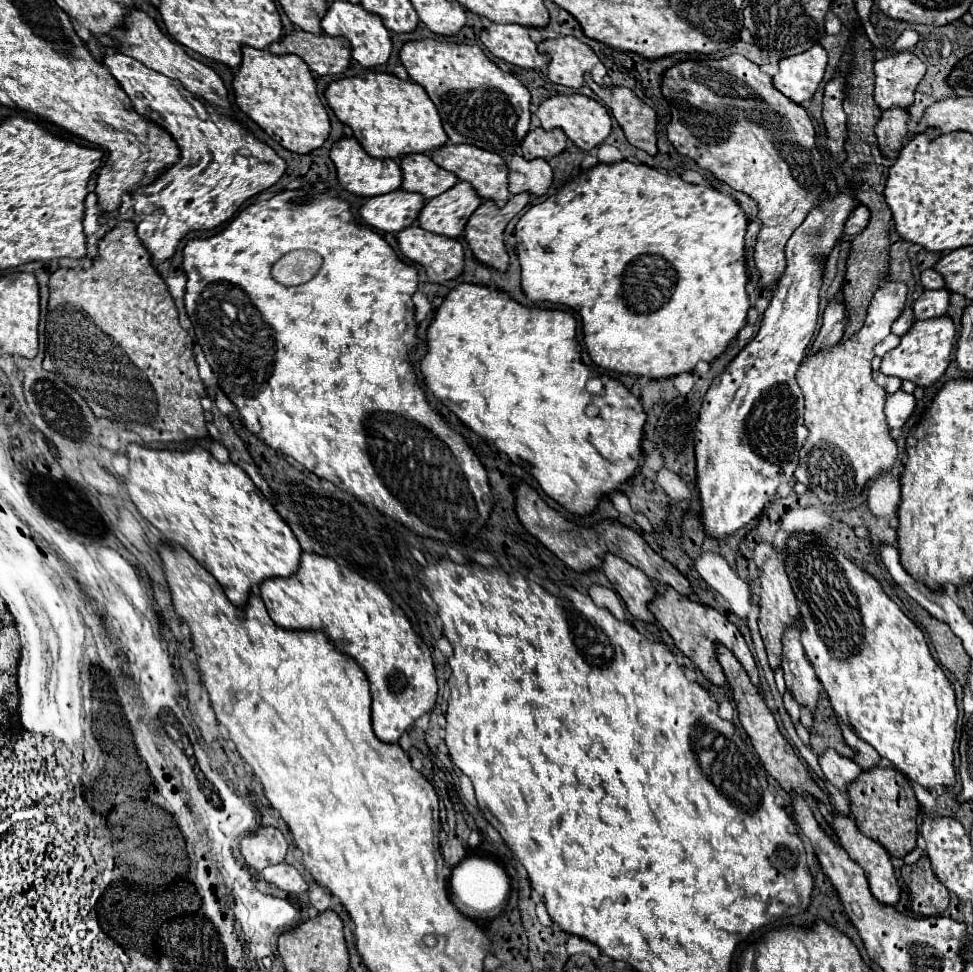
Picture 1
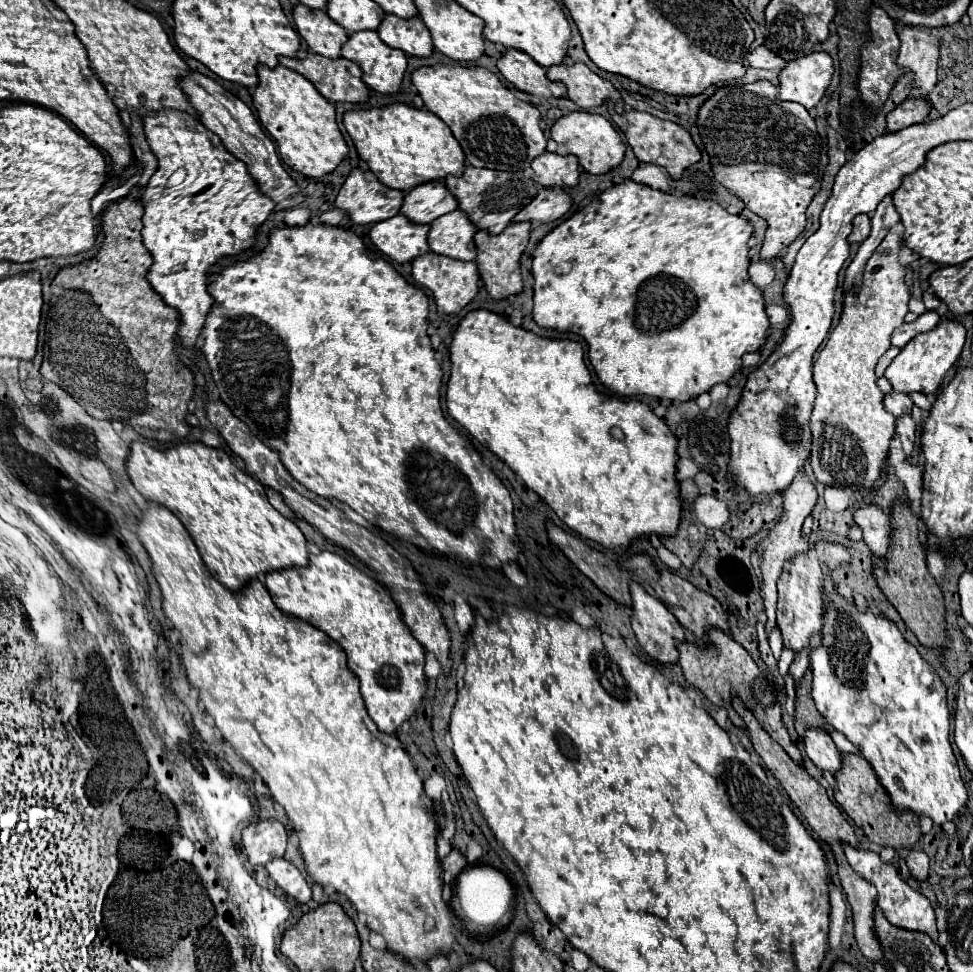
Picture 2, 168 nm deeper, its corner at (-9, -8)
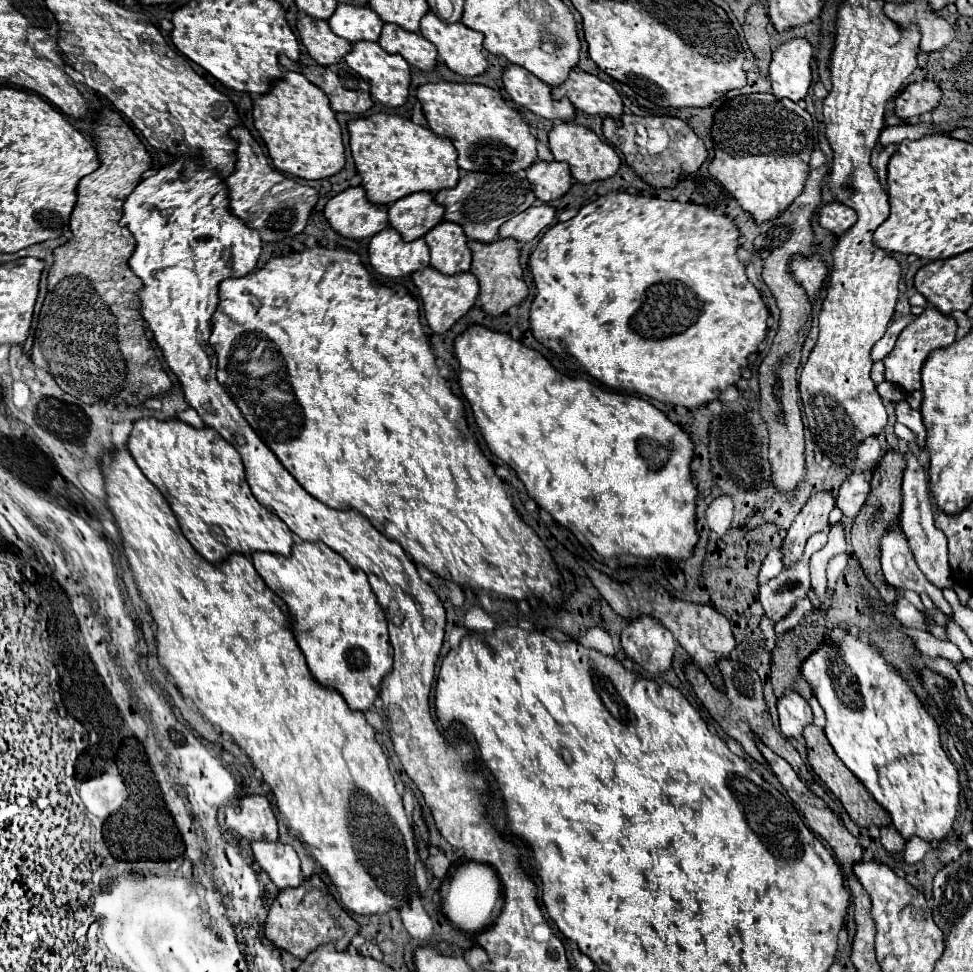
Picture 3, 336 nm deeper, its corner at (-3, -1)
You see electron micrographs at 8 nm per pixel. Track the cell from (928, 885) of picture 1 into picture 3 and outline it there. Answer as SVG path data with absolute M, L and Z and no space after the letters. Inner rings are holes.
M882 826L880 828L880 842L888 852L902 852L904 844L906 844L906 840L892 826Z

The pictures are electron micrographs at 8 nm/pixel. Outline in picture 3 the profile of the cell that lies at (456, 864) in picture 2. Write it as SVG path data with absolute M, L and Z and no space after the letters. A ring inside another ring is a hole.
M432 854L428 860L426 860L426 868L430 870L430 874L438 880L444 880L444 876L448 876L450 872L450 866L452 862L444 856L444 854Z

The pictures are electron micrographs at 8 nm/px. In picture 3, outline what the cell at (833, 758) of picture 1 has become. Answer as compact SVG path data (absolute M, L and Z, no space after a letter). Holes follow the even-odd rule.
M786 690L784 696L778 698L776 708L780 716L780 730L786 738L802 736L804 726L812 722L810 704L794 690Z

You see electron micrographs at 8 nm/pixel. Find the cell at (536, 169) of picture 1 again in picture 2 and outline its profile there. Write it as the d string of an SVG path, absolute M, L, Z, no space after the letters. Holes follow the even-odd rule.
M540 187L538 195L514 217L514 221L548 223L560 219L572 205L572 197L564 189Z

